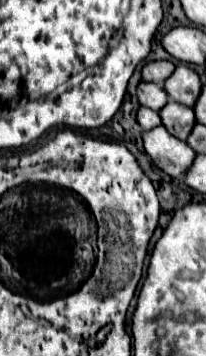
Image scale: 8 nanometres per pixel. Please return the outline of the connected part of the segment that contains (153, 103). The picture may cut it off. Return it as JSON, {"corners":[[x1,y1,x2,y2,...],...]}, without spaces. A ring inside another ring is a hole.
{"corners":[[142,81,138,85,138,101,140,101,140,105,144,105,152,111,160,111,168,103,168,95,166,95,164,87,160,87,156,83]]}

